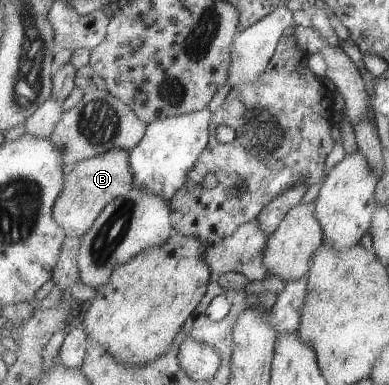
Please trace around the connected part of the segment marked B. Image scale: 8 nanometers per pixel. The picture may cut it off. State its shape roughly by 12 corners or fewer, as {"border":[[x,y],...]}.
{"border":[[131,153],[66,168],[54,219],[81,239],[134,189]]}

